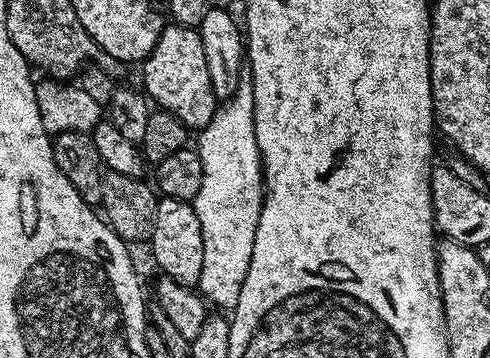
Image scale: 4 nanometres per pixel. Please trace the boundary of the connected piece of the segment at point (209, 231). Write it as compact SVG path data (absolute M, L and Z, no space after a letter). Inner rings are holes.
M243 77L237 86L237 92L229 99L224 100L218 106L216 113L211 117L211 121L206 127L200 128L199 134L201 135L195 142L195 150L197 156L203 161L203 185L199 185L199 193L194 199L191 200L193 208L195 209L195 217L199 217L199 225L203 233L203 273L199 273L199 281L197 287L200 294L204 296L210 304L213 303L214 308L232 309L239 305L239 293L243 293L243 281L247 277L247 269L251 265L251 253L255 249L255 229L259 225L259 217L261 216L261 206L265 200L265 185L263 176L261 174L261 154L259 153L259 145L255 141L255 117L253 116L253 83L248 77Z

